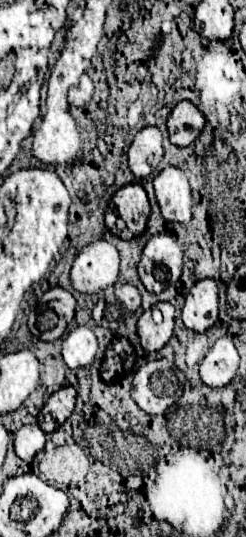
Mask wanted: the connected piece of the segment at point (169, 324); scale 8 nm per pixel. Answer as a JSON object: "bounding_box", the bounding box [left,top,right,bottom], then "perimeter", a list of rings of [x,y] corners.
{"bounding_box":[138,303,174,351],"perimeter":[[[158,303],[158,311],[162,313],[162,321],[154,321],[152,309],[144,311],[138,319],[138,337],[146,351],[162,349],[174,331],[174,307],[170,303]]]}

